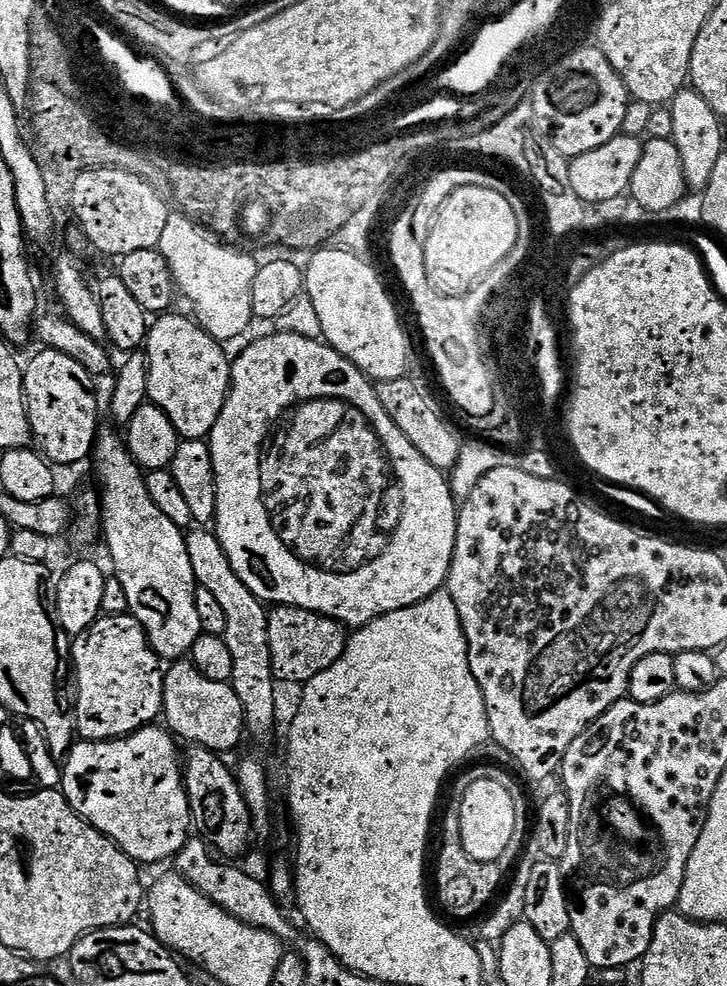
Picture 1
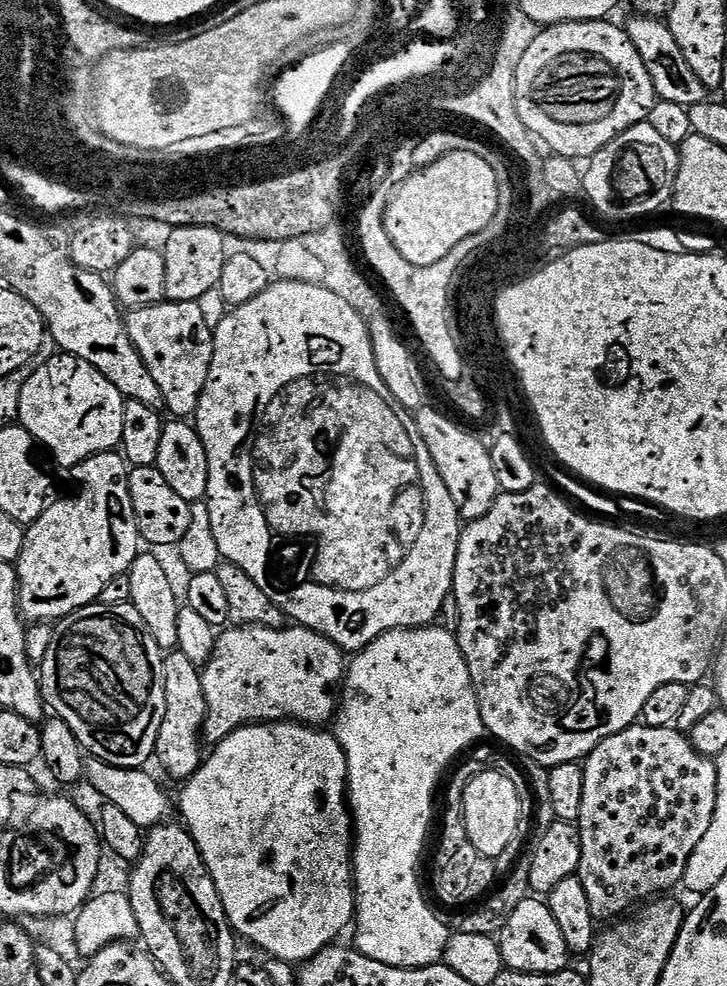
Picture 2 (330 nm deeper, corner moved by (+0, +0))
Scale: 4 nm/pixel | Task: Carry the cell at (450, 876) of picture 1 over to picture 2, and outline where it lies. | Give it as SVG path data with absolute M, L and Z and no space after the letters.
M464 764L460 768L460 773L448 784L449 804L444 808L444 829L440 832L440 845L437 846L436 857L432 860L432 888L444 904L475 905L481 898L487 897L497 883L497 861L493 857L478 854L478 850L474 850L474 842L470 842L470 834L466 834L464 787L481 770L481 765Z

